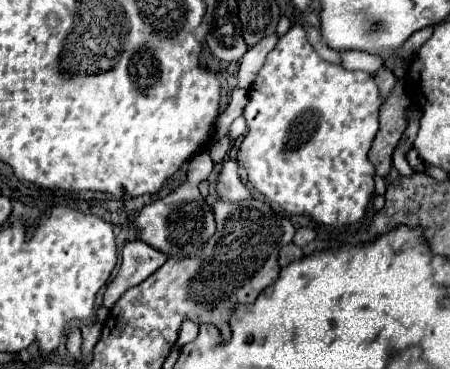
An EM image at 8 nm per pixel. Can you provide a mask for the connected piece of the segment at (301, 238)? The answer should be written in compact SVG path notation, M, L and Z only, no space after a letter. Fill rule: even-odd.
M299 229L297 233L295 233L295 237L293 237L293 243L297 245L297 247L305 247L309 241L313 241L313 237L315 237L315 231L313 229Z

